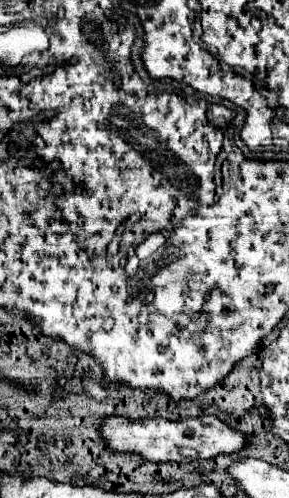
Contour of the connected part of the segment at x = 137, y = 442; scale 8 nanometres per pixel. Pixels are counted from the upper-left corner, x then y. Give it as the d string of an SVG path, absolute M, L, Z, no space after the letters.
M198 416L198 418L182 418L178 422L166 418L150 418L150 420L128 420L128 418L104 418L102 434L110 448L120 452L136 452L142 454L150 462L184 462L186 458L180 454L184 448L192 448L196 458L216 458L220 454L234 454L248 446L248 436L240 430L230 428L216 416Z

